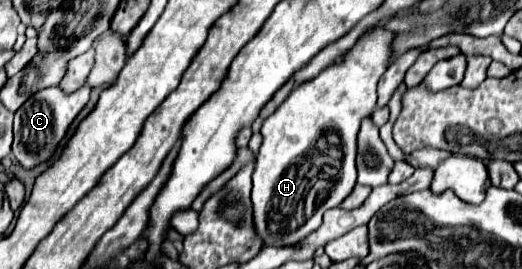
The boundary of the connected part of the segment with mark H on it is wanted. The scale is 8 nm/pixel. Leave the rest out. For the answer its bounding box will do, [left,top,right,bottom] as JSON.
[253,26,393,246]

